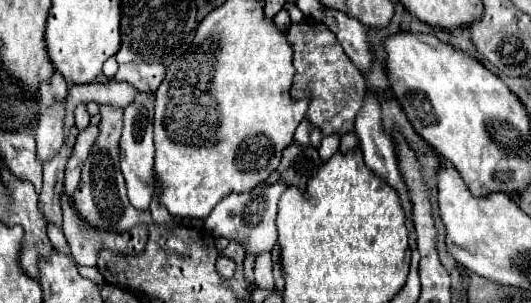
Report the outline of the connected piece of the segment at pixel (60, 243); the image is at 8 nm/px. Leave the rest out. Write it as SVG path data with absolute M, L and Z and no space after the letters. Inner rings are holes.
M49 224L49 226L47 226L47 232L49 232L49 240L51 240L53 248L55 248L57 252L63 252L65 256L69 256L69 258L71 258L71 250L69 250L69 244L67 244L67 240L65 240L65 236L63 236L61 228L57 228L57 226Z

